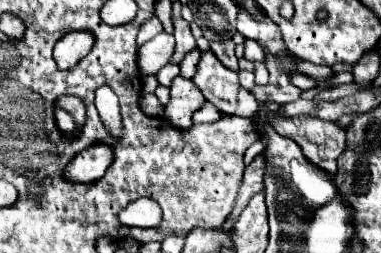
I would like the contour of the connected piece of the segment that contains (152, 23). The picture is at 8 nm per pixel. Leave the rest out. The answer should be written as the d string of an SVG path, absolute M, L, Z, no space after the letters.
M157 16L149 18L149 20L147 20L147 22L143 22L143 24L141 24L141 28L139 28L137 44L139 44L139 46L143 46L147 40L151 40L153 36L157 36L161 30L163 30L163 26L161 26L159 18L157 18Z

